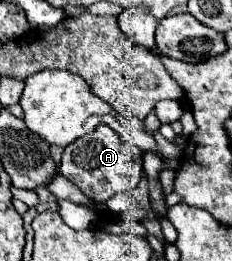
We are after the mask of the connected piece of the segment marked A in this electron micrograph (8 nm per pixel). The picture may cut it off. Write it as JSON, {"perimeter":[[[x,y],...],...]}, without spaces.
{"perimeter":[[[98,125],[92,133],[78,137],[64,149],[60,173],[78,185],[86,197],[94,201],[108,201],[112,195],[126,193],[140,183],[142,157],[142,149],[120,139],[120,135],[114,133],[108,125]]]}

